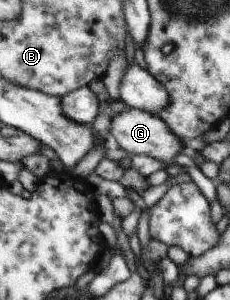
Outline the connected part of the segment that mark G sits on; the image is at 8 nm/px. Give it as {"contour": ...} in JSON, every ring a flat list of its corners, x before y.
{"contour":[[128,108,112,116,110,123,110,133,116,138,122,149,125,149,131,155,147,155,152,159,158,159,160,163,169,165,174,163,174,159,184,149,183,140,176,137,170,127,158,117,157,114,148,113,138,108]]}

